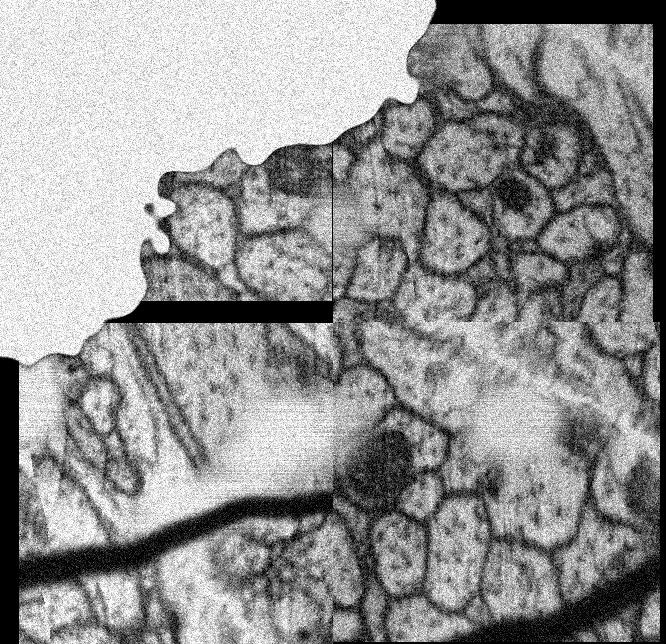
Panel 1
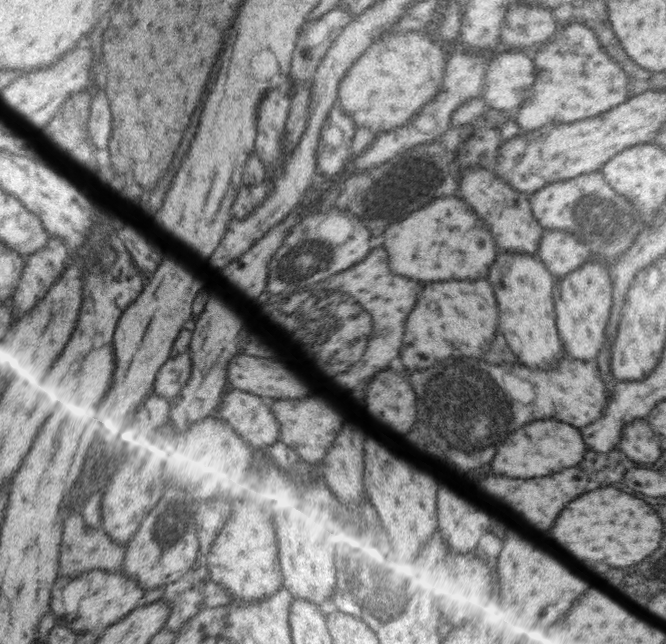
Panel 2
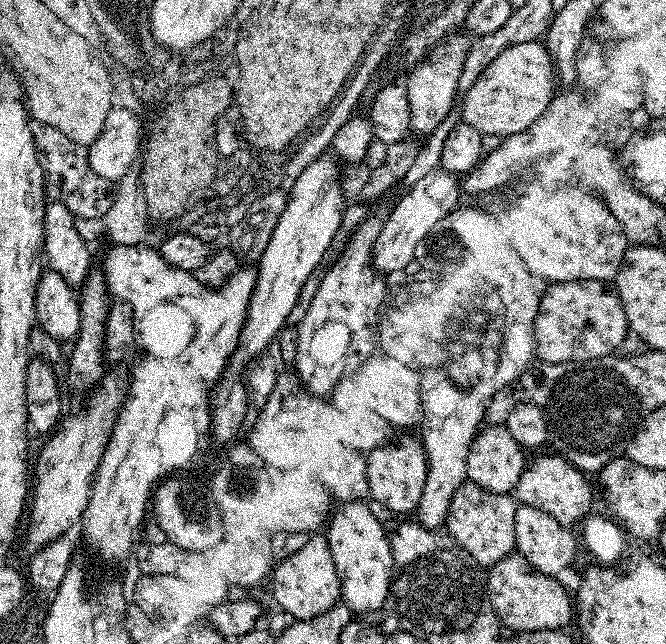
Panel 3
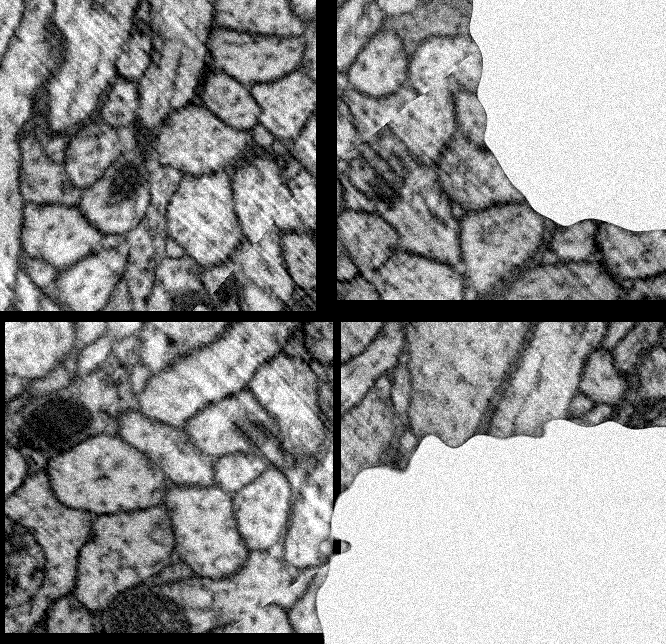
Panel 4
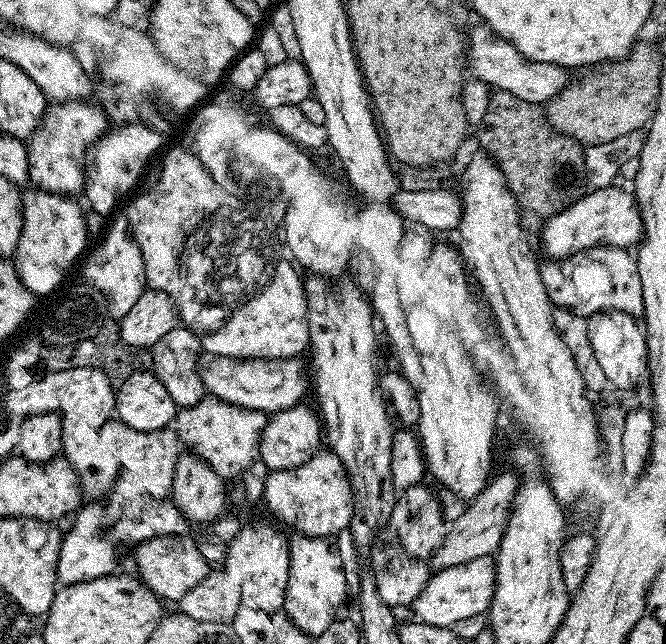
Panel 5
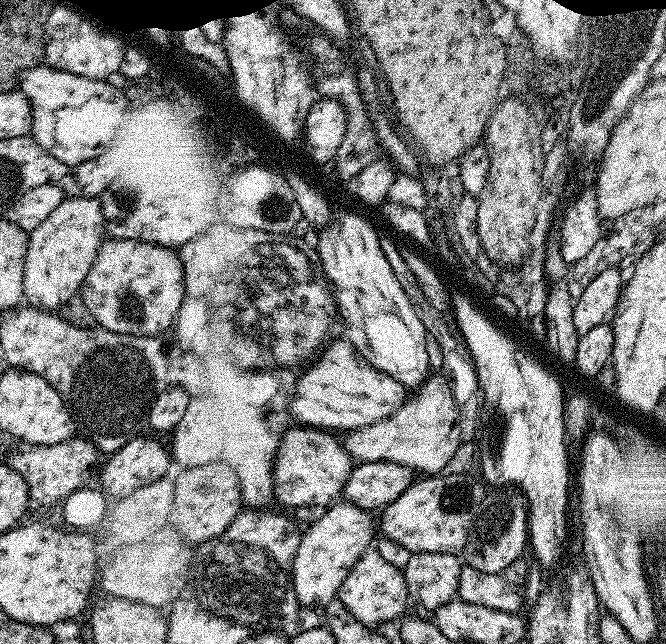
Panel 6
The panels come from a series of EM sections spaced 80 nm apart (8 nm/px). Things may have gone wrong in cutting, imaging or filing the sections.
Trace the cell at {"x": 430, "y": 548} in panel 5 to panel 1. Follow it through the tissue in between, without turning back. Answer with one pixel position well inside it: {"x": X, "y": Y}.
{"x": 549, "y": 157}

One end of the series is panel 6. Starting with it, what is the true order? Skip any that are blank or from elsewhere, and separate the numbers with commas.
6, 3, 1, 2, 4, 5

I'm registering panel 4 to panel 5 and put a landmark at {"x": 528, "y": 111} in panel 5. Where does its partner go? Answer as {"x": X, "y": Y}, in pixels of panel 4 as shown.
{"x": 359, "y": 409}

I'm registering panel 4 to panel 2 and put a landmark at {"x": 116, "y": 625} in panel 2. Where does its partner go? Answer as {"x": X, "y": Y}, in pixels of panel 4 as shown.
{"x": 87, "y": 260}

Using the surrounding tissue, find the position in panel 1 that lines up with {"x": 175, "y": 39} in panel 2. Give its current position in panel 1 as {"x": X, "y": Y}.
{"x": 191, "y": 334}

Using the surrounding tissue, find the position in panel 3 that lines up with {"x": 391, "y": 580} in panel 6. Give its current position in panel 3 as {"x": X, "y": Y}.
{"x": 289, "y": 563}

